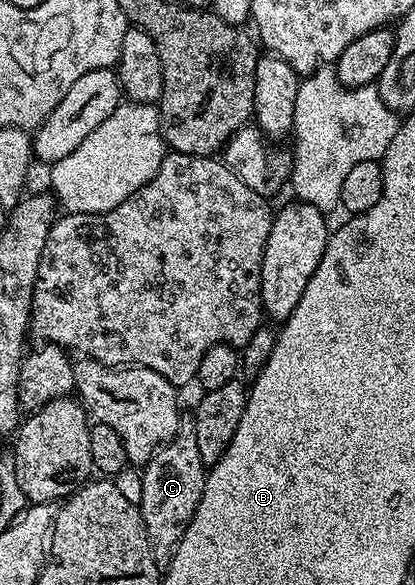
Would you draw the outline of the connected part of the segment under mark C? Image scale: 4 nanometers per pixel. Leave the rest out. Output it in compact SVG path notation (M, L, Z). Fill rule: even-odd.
M179 431L167 441L141 470L142 475L142 522L146 525L146 535L152 542L154 557L159 566L169 565L178 542L194 518L196 507L206 486L208 466L200 457L200 447L196 445L196 435L192 431Z

